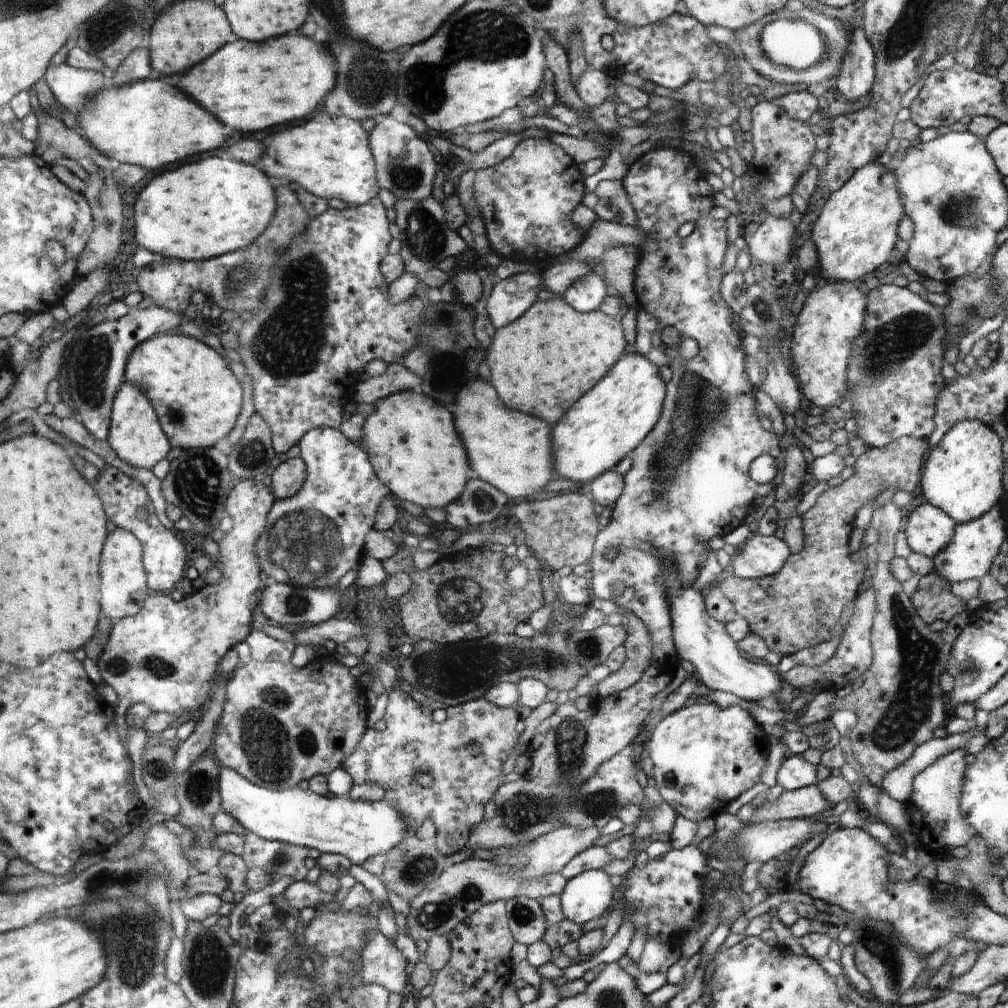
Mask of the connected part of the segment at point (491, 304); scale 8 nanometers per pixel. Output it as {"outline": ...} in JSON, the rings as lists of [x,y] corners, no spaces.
{"outline":[[[524,272],[502,279],[492,288],[488,298],[488,315],[495,329],[522,317],[532,308],[537,294],[544,289],[541,274]]]}

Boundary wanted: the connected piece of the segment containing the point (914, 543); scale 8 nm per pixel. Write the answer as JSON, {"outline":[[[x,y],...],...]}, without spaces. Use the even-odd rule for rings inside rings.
{"outline":[[[924,502],[906,512],[903,531],[913,553],[934,559],[952,542],[956,526],[948,514]]]}

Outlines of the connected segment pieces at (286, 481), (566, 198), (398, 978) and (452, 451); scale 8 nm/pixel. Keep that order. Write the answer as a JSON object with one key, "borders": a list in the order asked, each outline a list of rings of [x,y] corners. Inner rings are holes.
{"borders":[[[[293,457],[271,470],[272,490],[278,500],[286,500],[299,493],[308,480],[308,464],[301,457]]],[[[524,139],[516,146],[512,155],[502,161],[504,173],[499,176],[490,168],[478,170],[474,180],[474,200],[480,208],[481,218],[488,229],[487,240],[493,252],[500,252],[500,257],[512,260],[534,260],[538,252],[546,252],[546,256],[560,255],[562,250],[572,250],[586,236],[582,228],[574,228],[570,222],[570,214],[576,208],[576,202],[582,200],[582,174],[574,164],[572,157],[556,143],[549,139]]],[[[376,926],[376,930],[368,930],[368,940],[366,940],[366,946],[362,946],[360,955],[362,969],[356,980],[359,989],[361,989],[360,986],[366,986],[366,984],[381,984],[390,992],[402,994],[409,980],[406,975],[408,961],[396,947],[395,940],[384,937]]],[[[404,391],[380,400],[376,404],[376,410],[366,416],[362,442],[369,452],[377,478],[390,488],[392,496],[400,502],[410,501],[423,509],[444,509],[465,493],[470,466],[464,444],[454,428],[452,414],[420,391]]]]}

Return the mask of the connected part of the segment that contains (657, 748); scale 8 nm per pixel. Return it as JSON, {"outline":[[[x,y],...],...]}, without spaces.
{"outline":[[[688,703],[681,710],[661,718],[651,730],[648,748],[654,763],[651,784],[677,813],[697,824],[725,813],[729,804],[761,780],[771,744],[760,724],[740,706],[721,708],[714,703]]]}

